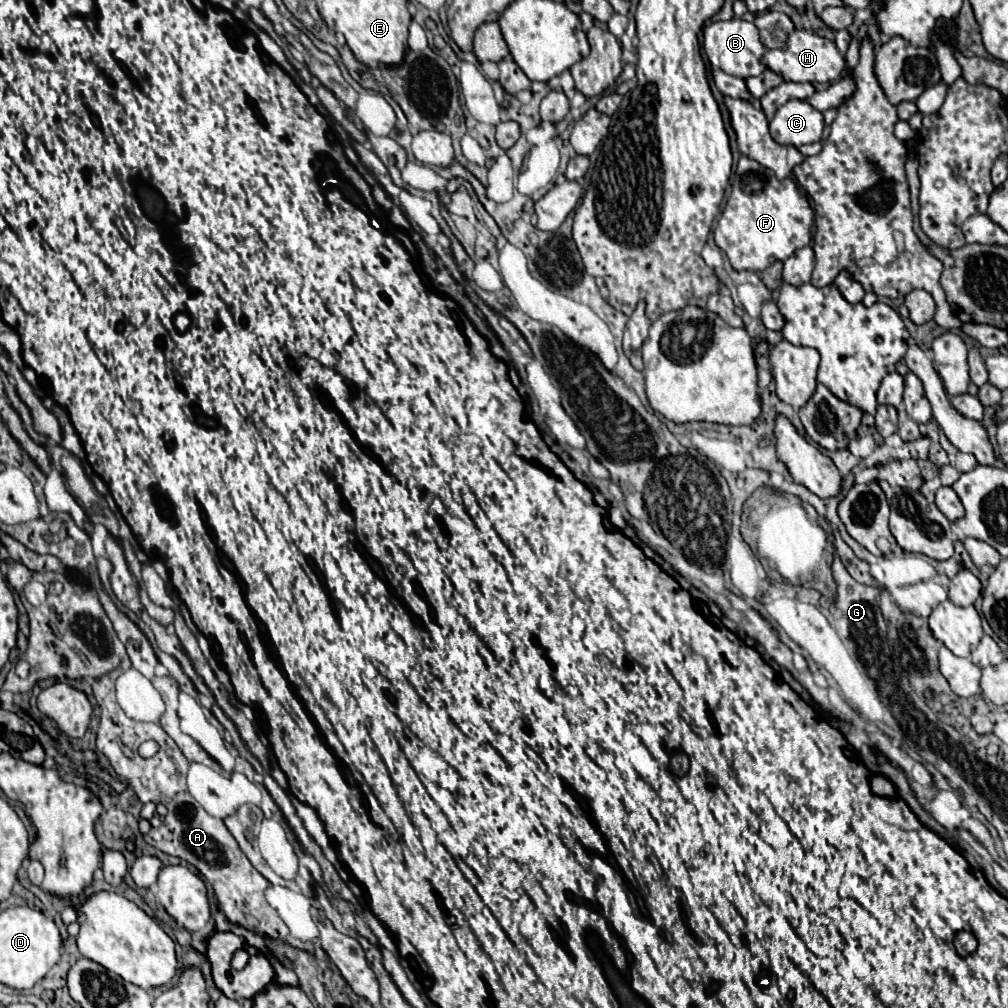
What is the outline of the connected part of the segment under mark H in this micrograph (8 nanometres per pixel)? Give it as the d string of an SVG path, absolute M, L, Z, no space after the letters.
M794 30L786 38L786 48L774 48L766 50L762 56L762 64L782 76L786 82L812 82L812 84L828 84L842 76L844 70L844 58L838 52L836 44L806 30Z

